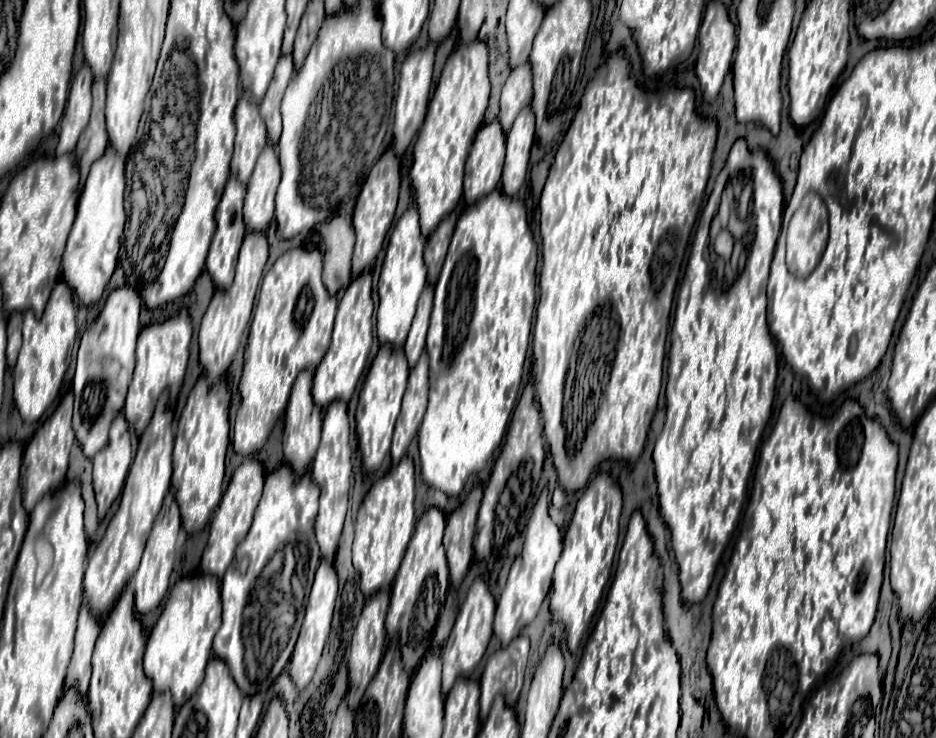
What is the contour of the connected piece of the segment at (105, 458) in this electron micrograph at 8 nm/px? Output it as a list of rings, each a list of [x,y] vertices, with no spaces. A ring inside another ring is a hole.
[[[116,413],[108,433],[108,447],[94,455],[94,493],[98,501],[98,517],[102,519],[114,499],[120,495],[124,479],[128,475],[128,467],[132,461],[128,435],[128,421],[124,413]]]

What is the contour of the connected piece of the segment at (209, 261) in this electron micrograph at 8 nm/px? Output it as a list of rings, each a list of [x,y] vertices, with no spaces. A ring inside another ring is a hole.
[[[232,173],[228,177],[228,183],[224,187],[224,193],[222,193],[222,199],[216,207],[216,233],[212,237],[212,243],[210,243],[210,251],[208,251],[208,257],[206,257],[206,271],[210,273],[212,281],[216,287],[224,289],[228,287],[228,283],[232,283],[232,275],[234,275],[234,267],[236,267],[236,257],[238,257],[238,249],[240,249],[240,243],[242,243],[242,237],[246,233],[246,225],[244,225],[244,219],[242,219],[242,199],[244,199],[244,193],[246,193],[246,187],[236,179],[236,175]]]

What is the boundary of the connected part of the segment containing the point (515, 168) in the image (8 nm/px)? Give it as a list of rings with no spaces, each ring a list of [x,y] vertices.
[[[524,107],[506,135],[506,161],[504,161],[504,171],[502,171],[502,191],[508,197],[516,195],[526,179],[532,141],[534,141],[534,115],[530,107]]]

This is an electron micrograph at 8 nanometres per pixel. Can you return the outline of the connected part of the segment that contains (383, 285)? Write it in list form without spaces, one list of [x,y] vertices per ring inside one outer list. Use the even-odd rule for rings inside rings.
[[[410,203],[390,233],[382,271],[380,271],[380,281],[378,281],[380,305],[378,305],[378,313],[376,313],[376,327],[378,327],[380,343],[388,343],[392,347],[402,347],[406,341],[418,297],[426,285],[426,265],[424,265],[424,257],[422,257],[424,243],[426,243],[426,237],[420,231],[416,205]]]

